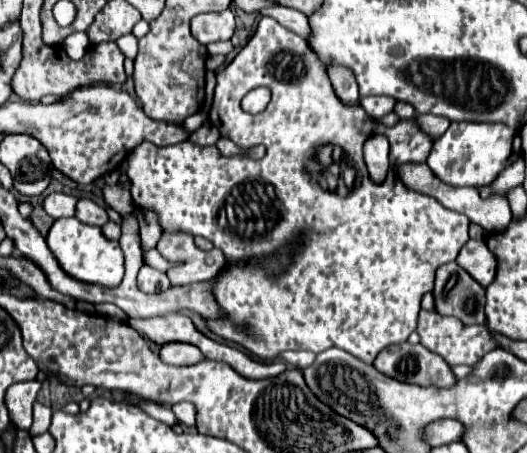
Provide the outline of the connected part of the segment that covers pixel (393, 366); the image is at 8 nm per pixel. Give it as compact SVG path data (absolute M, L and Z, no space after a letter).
M412 343L386 347L378 353L374 367L392 379L420 387L452 387L452 383L458 381L450 365L440 355Z

